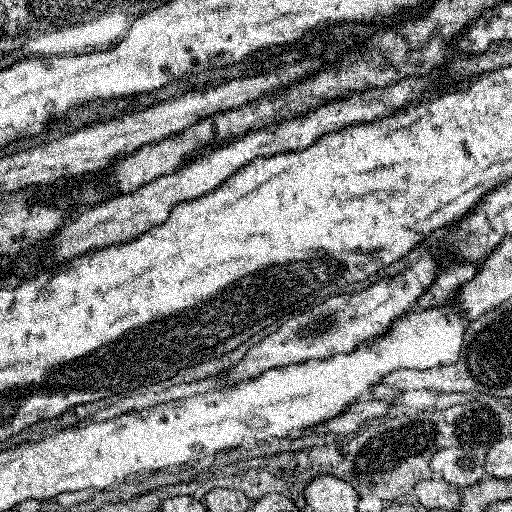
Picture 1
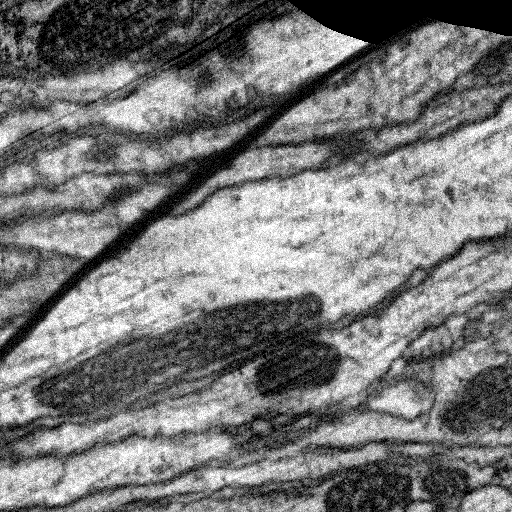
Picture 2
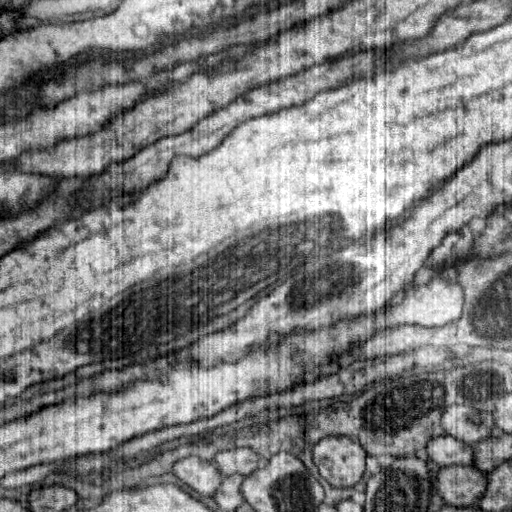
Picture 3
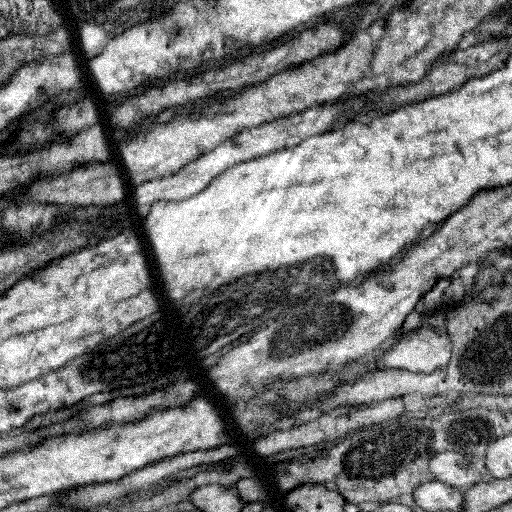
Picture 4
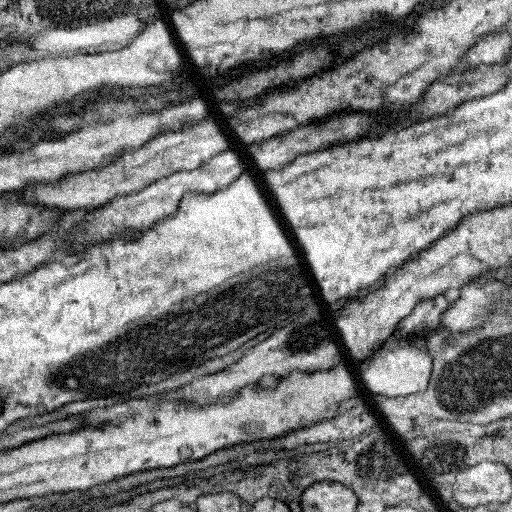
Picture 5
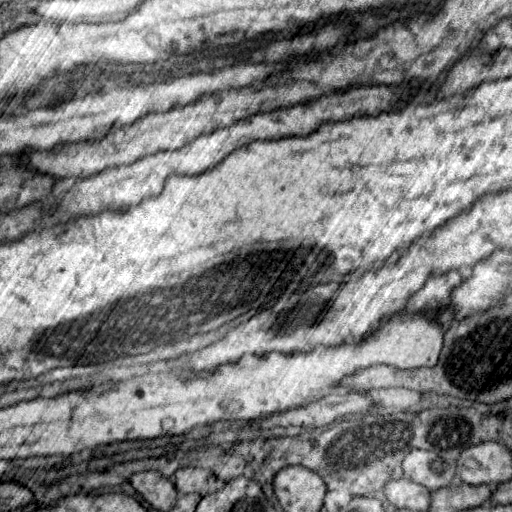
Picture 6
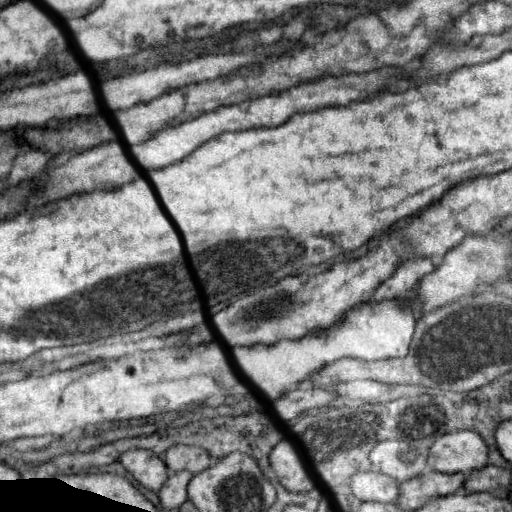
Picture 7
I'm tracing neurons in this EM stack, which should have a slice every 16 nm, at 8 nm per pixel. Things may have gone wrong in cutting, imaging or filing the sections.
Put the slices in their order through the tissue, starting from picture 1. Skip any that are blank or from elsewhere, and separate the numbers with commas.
1, 7, 6, 5, 3, 4, 2

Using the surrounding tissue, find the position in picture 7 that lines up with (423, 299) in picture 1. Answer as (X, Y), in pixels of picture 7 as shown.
(378, 289)

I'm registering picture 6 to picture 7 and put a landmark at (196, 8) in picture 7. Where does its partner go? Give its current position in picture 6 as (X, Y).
(229, 16)

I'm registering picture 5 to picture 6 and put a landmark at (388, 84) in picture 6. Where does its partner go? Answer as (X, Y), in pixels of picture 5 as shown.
(368, 109)

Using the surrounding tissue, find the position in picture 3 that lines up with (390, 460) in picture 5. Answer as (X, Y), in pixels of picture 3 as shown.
(393, 414)

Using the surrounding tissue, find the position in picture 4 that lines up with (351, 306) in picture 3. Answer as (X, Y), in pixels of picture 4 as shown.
(339, 351)

